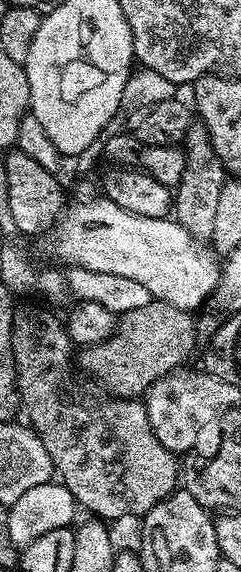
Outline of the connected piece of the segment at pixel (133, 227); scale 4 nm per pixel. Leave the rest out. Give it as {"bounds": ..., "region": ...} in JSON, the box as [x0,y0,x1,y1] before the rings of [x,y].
{"bounds":[57,196,220,312],"region":[[[102,196],[72,207],[57,223],[59,258],[65,265],[80,266],[83,272],[137,280],[137,284],[149,288],[152,299],[188,312],[195,312],[214,294],[219,285],[220,259],[210,245],[192,238],[174,217],[137,216]]]}

